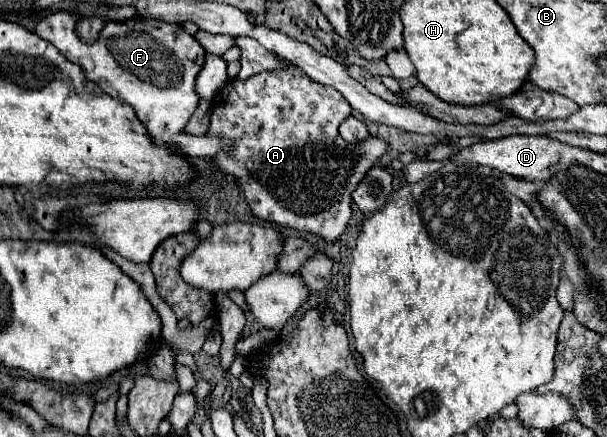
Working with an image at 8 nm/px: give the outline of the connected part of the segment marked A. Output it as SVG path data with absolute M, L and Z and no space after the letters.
M289 66L287 70L261 72L247 80L229 80L229 84L215 96L207 134L229 136L235 140L235 150L231 154L219 154L217 164L221 170L237 176L243 196L255 216L333 242L345 232L351 218L351 192L363 180L365 172L379 162L379 156L387 148L383 140L371 135L365 140L365 148L349 148L343 142L338 128L351 111L350 104L335 88L317 84L305 76L301 68Z

